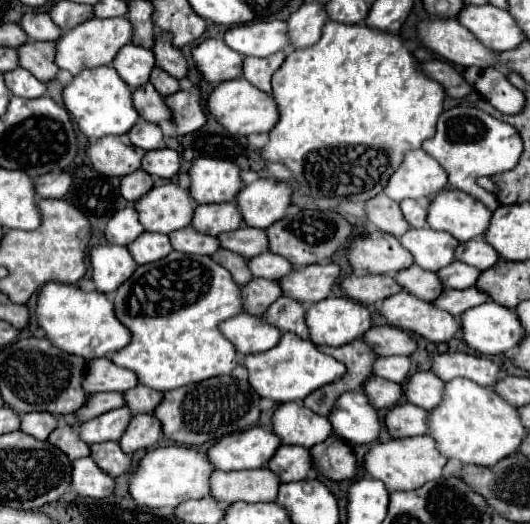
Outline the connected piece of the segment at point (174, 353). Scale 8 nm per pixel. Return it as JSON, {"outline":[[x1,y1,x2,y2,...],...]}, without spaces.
{"outline":[[172,250,158,262,136,266,134,274,122,282,122,286,118,286,108,298,114,304,116,318,128,326,132,336,130,344,110,356,110,360,116,366,132,370,140,384,158,392,166,392,192,382,202,382,212,376,230,374,236,368,236,350,222,334,218,334,218,324,242,310,240,286,232,282,230,272,218,266,210,256,188,256]]}

